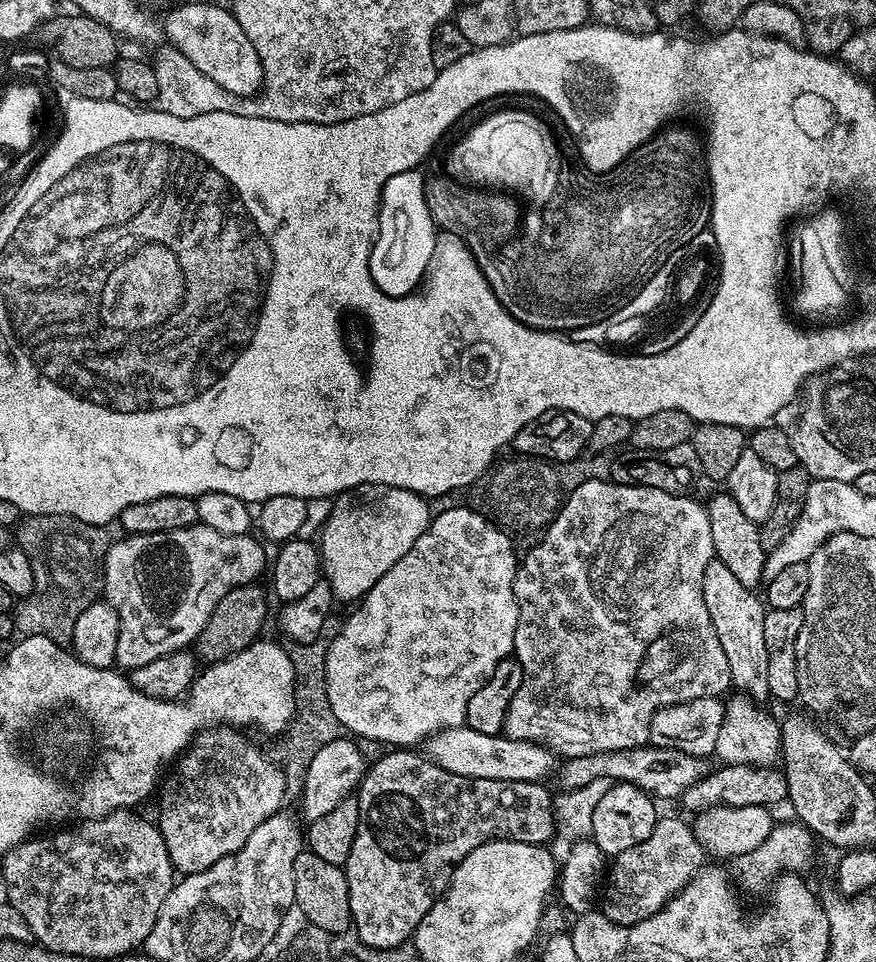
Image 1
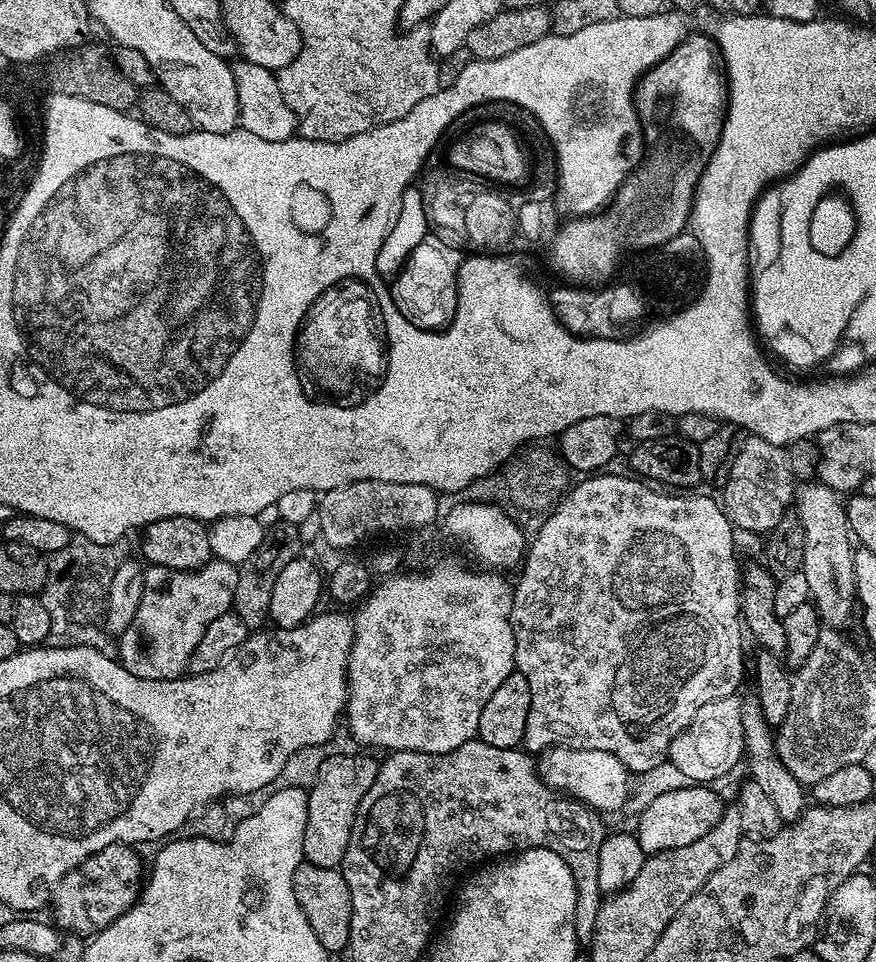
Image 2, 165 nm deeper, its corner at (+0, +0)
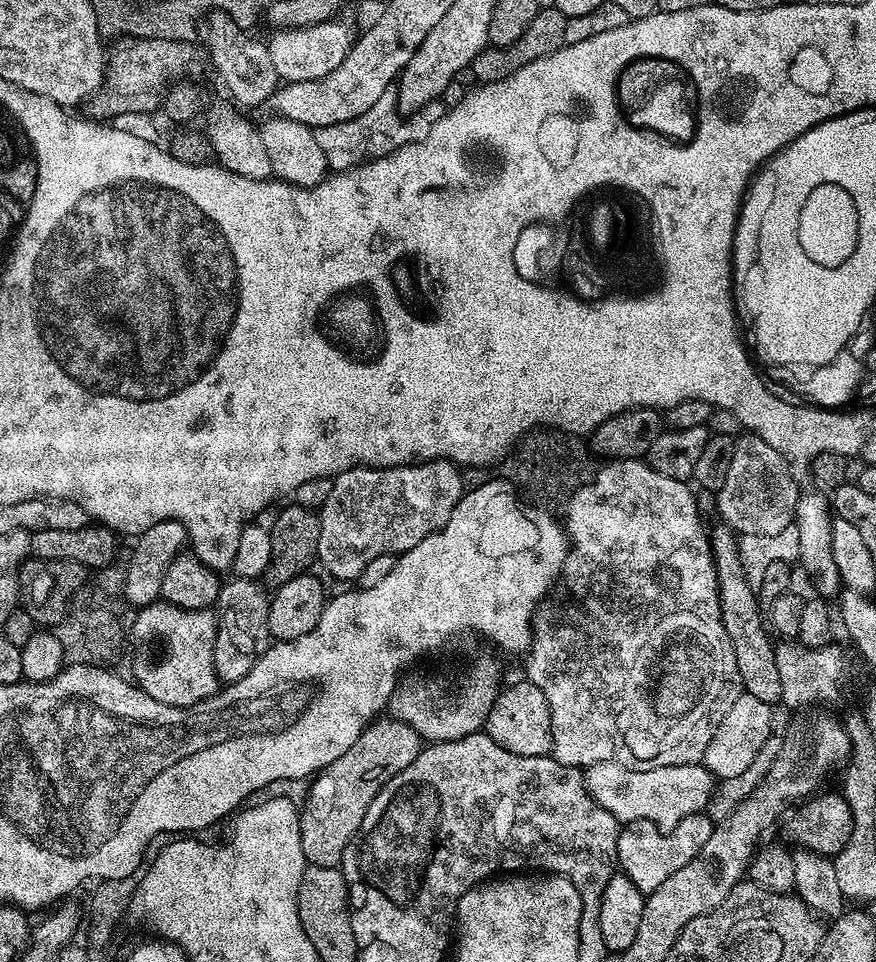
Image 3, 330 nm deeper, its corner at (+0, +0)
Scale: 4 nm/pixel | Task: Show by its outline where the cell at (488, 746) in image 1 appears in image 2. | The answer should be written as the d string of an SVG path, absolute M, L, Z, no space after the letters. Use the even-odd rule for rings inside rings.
M549 748L538 756L538 771L544 782L557 792L587 804L589 808L607 814L629 803L630 773L614 754L585 748Z

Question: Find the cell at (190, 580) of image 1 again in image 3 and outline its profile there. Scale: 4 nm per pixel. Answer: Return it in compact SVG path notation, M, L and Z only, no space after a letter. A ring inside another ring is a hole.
M157 602L147 604L146 607L136 612L136 621L132 623L132 634L130 637L130 656L132 660L132 672L135 683L140 687L147 696L154 698L154 702L162 702L166 706L174 706L175 708L193 708L195 704L201 704L204 700L209 700L211 696L215 696L218 691L218 681L216 679L216 671L214 670L214 642L216 641L216 622L218 616L212 608L203 608L202 610L194 610L187 612L185 608L179 608L173 604Z

